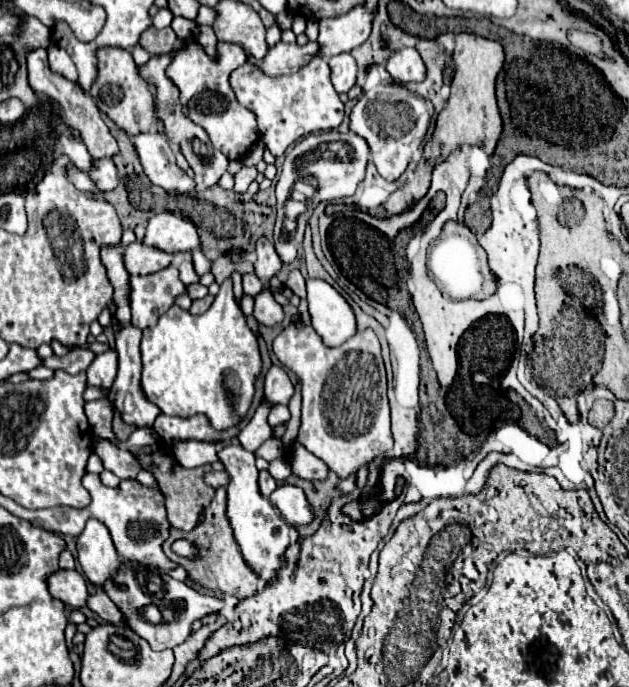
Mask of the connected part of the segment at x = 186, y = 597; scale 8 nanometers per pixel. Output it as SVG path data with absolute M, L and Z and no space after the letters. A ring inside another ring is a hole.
M127 562L121 564L121 568L103 584L103 592L117 604L117 608L123 614L123 622L135 632L139 634L143 640L149 642L149 646L153 650L165 650L165 648L175 648L177 644L185 642L185 638L189 636L189 626L203 618L209 612L219 612L223 606L223 600L209 596L209 594L201 594L195 588L187 586L185 582L179 582L175 578L171 578L167 572L161 572L159 568L149 568L143 566L139 562ZM119 584L125 586L125 590L117 588ZM147 604L155 604L161 614L163 614L163 622L161 624L151 624L145 622L139 616L139 610Z

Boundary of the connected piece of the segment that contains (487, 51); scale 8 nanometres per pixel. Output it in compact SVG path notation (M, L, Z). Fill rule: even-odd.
M467 32L457 34L453 58L457 62L457 68L455 68L455 78L451 84L451 98L449 98L445 110L439 114L435 132L423 150L417 178L413 182L407 182L405 186L401 186L395 194L391 194L389 202L383 206L385 218L399 214L399 212L405 212L411 208L413 202L421 200L431 186L433 168L437 164L445 162L447 156L451 152L455 152L459 146L465 146L465 144L467 146L481 146L487 152L487 156L491 156L495 146L497 146L497 140L503 132L503 120L499 116L497 98L495 98L495 80L497 80L497 74L501 72L503 62L505 62L505 54L503 54L501 44L495 40L487 40L483 36L477 36L477 34L467 34Z

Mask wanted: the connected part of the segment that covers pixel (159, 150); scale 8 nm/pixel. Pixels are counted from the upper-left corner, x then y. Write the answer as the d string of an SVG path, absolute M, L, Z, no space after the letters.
M147 132L141 136L133 136L131 140L137 148L137 154L141 154L139 160L147 178L155 186L161 186L169 192L181 192L181 194L189 194L195 190L193 178L189 178L175 164L175 154L169 142L165 140L165 136L161 136L159 132Z

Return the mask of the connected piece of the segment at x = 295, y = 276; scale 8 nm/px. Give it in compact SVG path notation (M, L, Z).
M291 270L291 274L289 274L287 282L285 282L281 288L278 289L270 286L270 290L273 294L283 293L286 287L289 288L295 296L305 298L305 278L303 278L303 274L301 274L299 270Z

